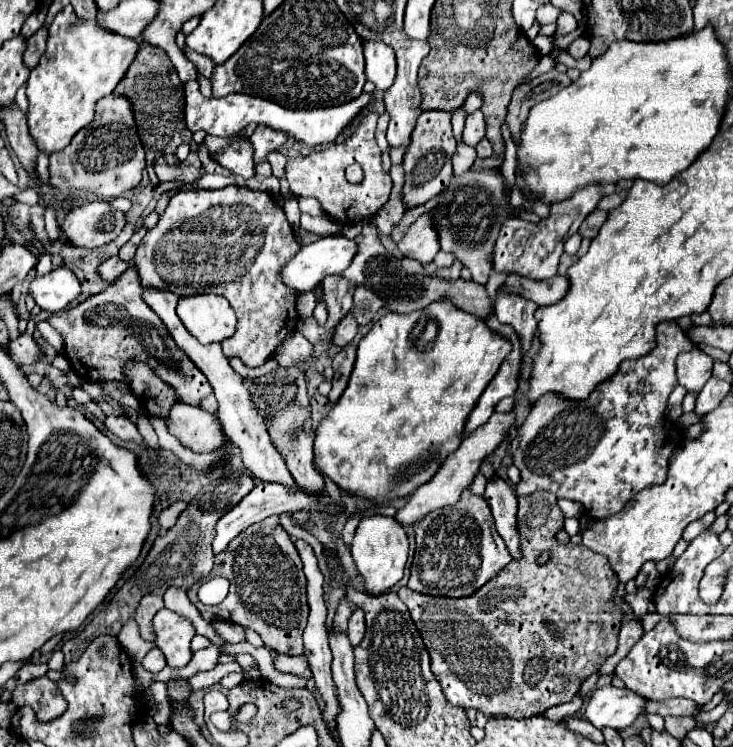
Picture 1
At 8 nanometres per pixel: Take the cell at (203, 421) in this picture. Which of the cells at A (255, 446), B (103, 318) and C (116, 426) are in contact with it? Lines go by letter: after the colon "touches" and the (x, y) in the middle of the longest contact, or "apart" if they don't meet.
A: touches (222, 427)
B: touches (188, 403)
C: apart

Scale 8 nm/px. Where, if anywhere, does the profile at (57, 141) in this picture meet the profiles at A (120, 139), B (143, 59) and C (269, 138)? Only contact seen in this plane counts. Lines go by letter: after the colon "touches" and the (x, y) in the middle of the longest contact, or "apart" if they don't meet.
A: touches (86, 125)
B: touches (127, 70)
C: apart

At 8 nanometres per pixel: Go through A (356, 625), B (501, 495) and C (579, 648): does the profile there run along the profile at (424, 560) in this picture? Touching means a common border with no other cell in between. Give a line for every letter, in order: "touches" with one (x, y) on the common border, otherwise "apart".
A: apart
B: touches (506, 547)
C: touches (453, 596)

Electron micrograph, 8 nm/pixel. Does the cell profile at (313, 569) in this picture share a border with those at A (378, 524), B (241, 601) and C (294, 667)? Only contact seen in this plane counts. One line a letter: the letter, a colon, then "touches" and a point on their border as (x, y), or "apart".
A: apart
B: touches (306, 594)
C: touches (308, 665)

